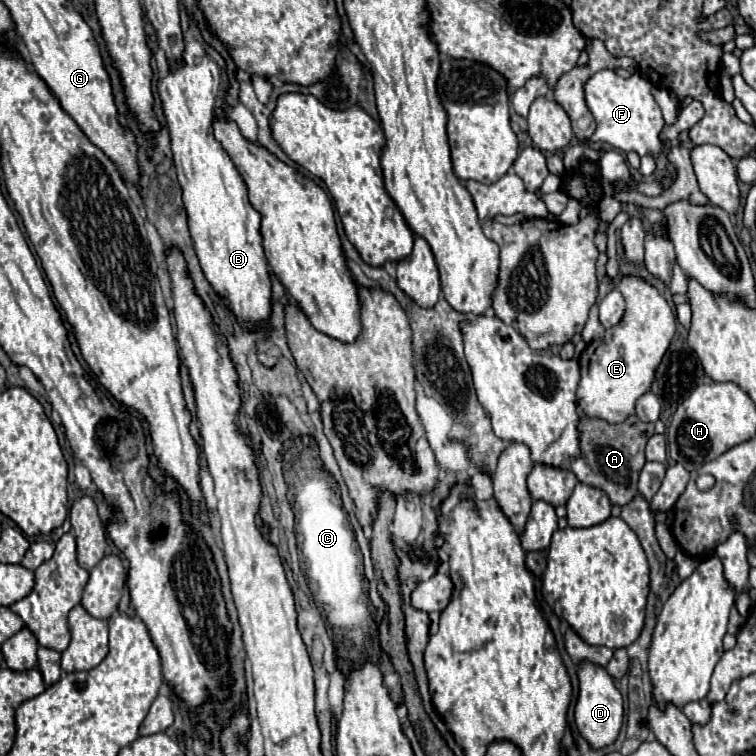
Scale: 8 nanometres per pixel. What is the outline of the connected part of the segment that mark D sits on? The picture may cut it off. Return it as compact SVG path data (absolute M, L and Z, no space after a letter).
M582 662L578 666L578 678L580 678L580 694L578 694L578 702L576 702L576 714L574 714L576 726L578 726L580 734L586 738L586 742L590 744L590 748L600 750L604 746L614 744L614 740L618 738L618 732L622 728L622 720L624 720L622 694L616 690L614 680L602 666Z

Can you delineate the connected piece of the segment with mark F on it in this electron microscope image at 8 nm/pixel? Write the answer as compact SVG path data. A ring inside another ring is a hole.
M600 70L586 82L586 104L596 118L596 132L592 136L594 142L606 142L622 152L636 152L638 156L652 156L664 152L664 142L660 138L666 122L662 118L662 110L656 104L652 92L652 84L642 74L632 74L630 78L620 78L614 70Z

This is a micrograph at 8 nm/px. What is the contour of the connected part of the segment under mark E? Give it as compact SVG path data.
M622 278L618 290L626 300L624 318L602 338L592 340L578 360L582 370L578 406L586 418L600 418L608 424L620 424L636 414L636 400L650 390L656 368L676 334L676 316L654 286L642 278Z

